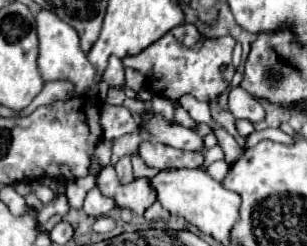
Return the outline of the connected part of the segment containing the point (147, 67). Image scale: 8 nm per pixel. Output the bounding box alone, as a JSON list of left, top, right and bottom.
[123,25,235,103]

